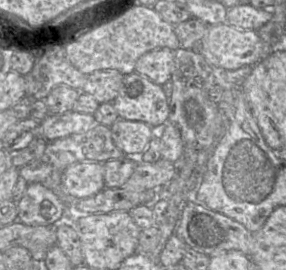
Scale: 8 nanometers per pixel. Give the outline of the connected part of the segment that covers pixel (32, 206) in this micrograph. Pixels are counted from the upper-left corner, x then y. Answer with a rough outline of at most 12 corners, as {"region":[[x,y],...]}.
{"region":[[28,184],[17,203],[17,221],[56,226],[66,205],[50,189]]}

